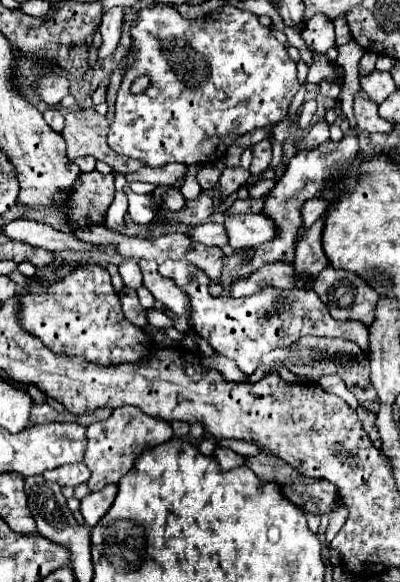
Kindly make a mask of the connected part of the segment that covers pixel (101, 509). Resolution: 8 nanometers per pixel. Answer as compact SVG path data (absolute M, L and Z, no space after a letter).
M106 485L102 491L88 493L80 501L82 503L80 513L84 515L84 519L86 519L86 523L90 527L94 527L98 523L98 517L102 517L110 509L110 505L112 505L112 501L116 497L116 491L118 491L118 485Z

